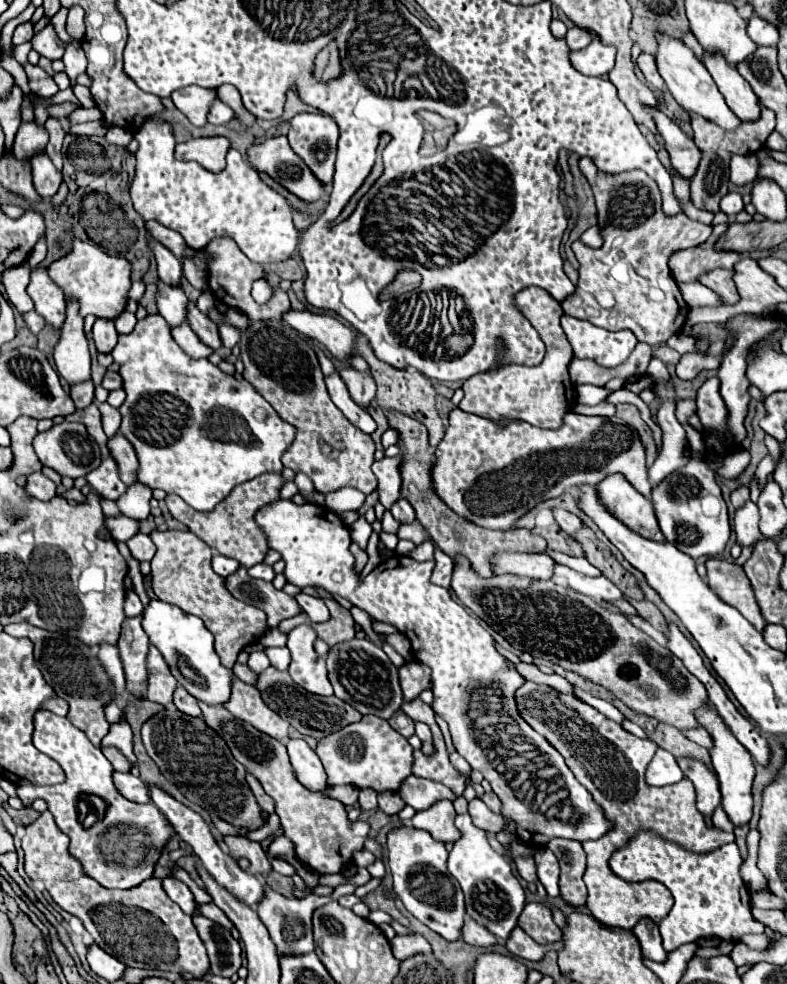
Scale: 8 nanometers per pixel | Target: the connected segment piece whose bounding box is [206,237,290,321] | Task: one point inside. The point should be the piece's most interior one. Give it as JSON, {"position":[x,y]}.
{"position":[230,270]}

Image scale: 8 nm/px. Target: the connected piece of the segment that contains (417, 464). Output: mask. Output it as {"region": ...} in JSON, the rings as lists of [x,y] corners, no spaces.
{"region":[[[386,411],[390,427],[394,427],[396,431],[400,431],[400,439],[406,447],[406,455],[404,455],[404,463],[402,463],[402,497],[406,497],[410,501],[410,505],[416,511],[416,519],[422,523],[422,527],[430,533],[432,541],[448,555],[448,557],[456,557],[462,555],[470,561],[474,573],[478,573],[480,577],[494,577],[494,569],[490,559],[498,553],[504,551],[520,551],[520,553],[544,553],[546,551],[546,541],[542,541],[542,537],[532,535],[528,529],[514,529],[514,531],[492,531],[492,529],[484,529],[478,527],[466,519],[462,519],[460,515],[452,513],[452,509],[448,509],[434,493],[432,489],[432,481],[430,481],[430,467],[434,463],[434,457],[428,449],[424,449],[422,445],[426,445],[426,427],[420,425],[418,421],[396,413],[396,411]]]}

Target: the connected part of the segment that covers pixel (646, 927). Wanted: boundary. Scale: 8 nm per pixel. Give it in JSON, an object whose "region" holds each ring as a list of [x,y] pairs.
{"region":[[[642,917],[636,925],[634,925],[634,935],[638,937],[640,941],[640,947],[642,947],[642,953],[644,957],[652,959],[652,961],[664,961],[666,959],[666,951],[662,947],[662,937],[660,937],[660,929],[658,925],[648,919],[648,917]]]}

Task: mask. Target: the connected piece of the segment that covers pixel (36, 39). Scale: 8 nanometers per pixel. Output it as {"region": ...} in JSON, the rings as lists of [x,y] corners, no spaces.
{"region":[[[48,23],[46,27],[42,27],[34,37],[32,37],[32,49],[38,51],[40,55],[48,57],[50,61],[54,59],[60,59],[62,53],[64,53],[64,43],[58,39],[56,31],[54,31],[54,25]]]}

